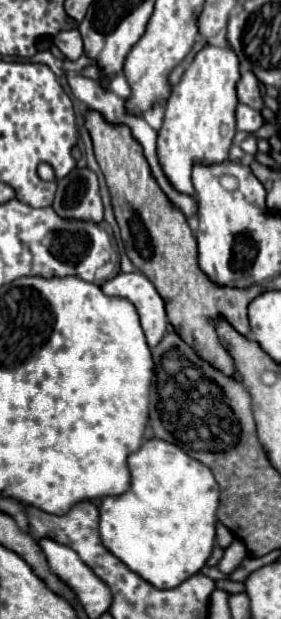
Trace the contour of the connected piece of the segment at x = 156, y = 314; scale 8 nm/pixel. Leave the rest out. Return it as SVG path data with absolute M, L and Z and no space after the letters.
M121 272L115 278L107 280L101 290L107 296L123 296L137 308L147 344L149 348L155 348L167 332L167 314L165 304L151 280L141 272Z

